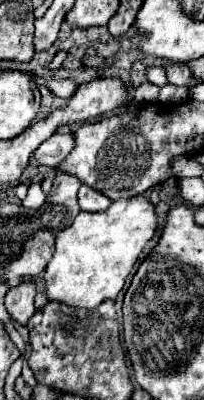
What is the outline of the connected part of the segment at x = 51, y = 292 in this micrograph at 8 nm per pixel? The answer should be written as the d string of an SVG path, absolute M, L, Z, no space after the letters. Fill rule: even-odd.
M137 195L113 201L103 213L79 213L75 221L57 235L55 255L45 269L45 292L35 296L36 310L49 299L57 299L69 307L95 309L105 299L115 299L125 285L127 275L137 263L143 247L157 231L157 213L151 199Z

